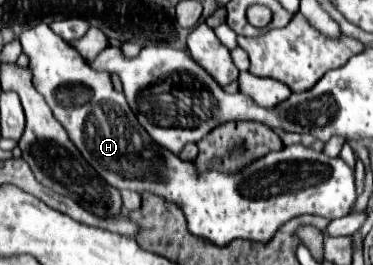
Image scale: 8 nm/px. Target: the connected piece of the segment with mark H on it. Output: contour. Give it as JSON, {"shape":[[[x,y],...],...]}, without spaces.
{"shape":[[[46,23],[26,29],[26,33],[22,33],[20,37],[20,43],[22,53],[26,53],[30,59],[28,67],[32,71],[32,83],[36,91],[46,99],[54,117],[66,129],[70,141],[78,147],[82,157],[98,171],[98,175],[120,191],[130,189],[138,193],[160,193],[160,197],[178,203],[188,219],[188,229],[194,235],[200,235],[216,245],[228,245],[232,239],[268,243],[284,223],[298,215],[320,215],[332,221],[348,215],[350,207],[356,201],[354,171],[340,157],[326,157],[322,151],[312,151],[304,145],[290,145],[280,151],[272,151],[236,175],[226,175],[218,171],[206,171],[198,175],[196,167],[190,161],[182,161],[180,157],[150,139],[150,135],[142,129],[132,109],[128,107],[124,93],[114,89],[110,73],[92,69],[88,61],[84,61],[82,55],[70,43],[52,33]]]}

